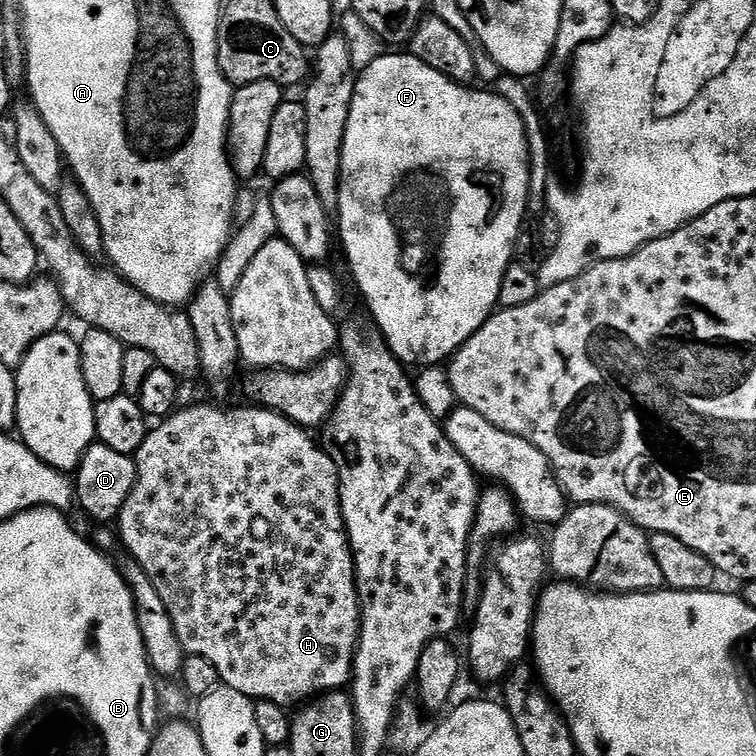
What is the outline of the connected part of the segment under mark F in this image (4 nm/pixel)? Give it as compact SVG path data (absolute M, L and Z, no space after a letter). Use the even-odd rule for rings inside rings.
M411 54L380 56L377 60L370 61L365 68L363 65L356 78L354 102L350 106L350 118L346 122L346 138L342 146L338 244L339 247L340 244L344 247L348 268L356 279L357 290L364 295L364 300L368 303L368 312L377 324L375 327L379 335L384 337L388 349L405 366L443 365L455 356L457 350L497 311L502 290L502 274L506 274L506 270L514 262L516 239L529 215L531 158L523 118L518 110L495 90L479 92L472 87L476 86L465 86L446 78L446 74L434 70L434 66L426 66L426 62Z

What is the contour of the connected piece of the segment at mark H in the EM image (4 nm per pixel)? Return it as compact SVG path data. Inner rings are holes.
M212 404L181 407L149 431L134 457L136 481L118 517L119 543L122 548L124 544L129 552L127 555L138 561L150 582L154 582L185 653L214 662L214 670L218 670L223 687L238 690L252 697L253 701L269 700L285 706L299 705L325 692L343 689L352 679L352 660L356 656L356 644L360 641L360 599L352 547L348 545L348 532L340 509L340 475L336 463L317 441L316 445L308 437L311 435L305 429L293 420L287 420L280 412L263 406L224 408L228 406Z

